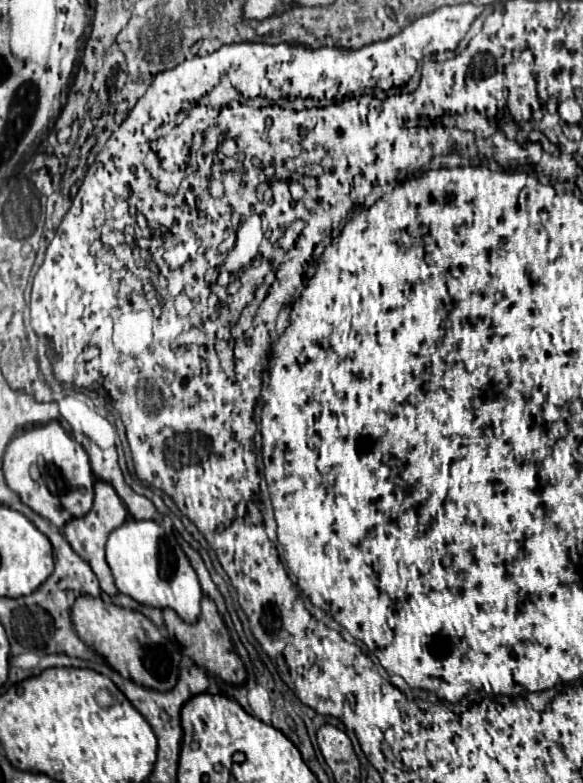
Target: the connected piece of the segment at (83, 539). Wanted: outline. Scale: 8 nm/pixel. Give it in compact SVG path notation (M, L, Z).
M97 481L95 483L95 501L93 501L93 509L89 511L89 515L81 517L81 519L73 519L65 525L63 529L63 535L65 539L69 541L69 545L73 547L73 551L91 565L93 573L97 575L99 579L99 585L101 589L107 593L107 595L117 595L117 587L113 583L113 575L111 575L111 569L105 561L105 543L107 543L107 537L111 531L115 531L117 527L121 527L125 521L129 519L129 513L127 513L127 507L123 505L123 501L117 497L115 489L105 483L105 481Z

